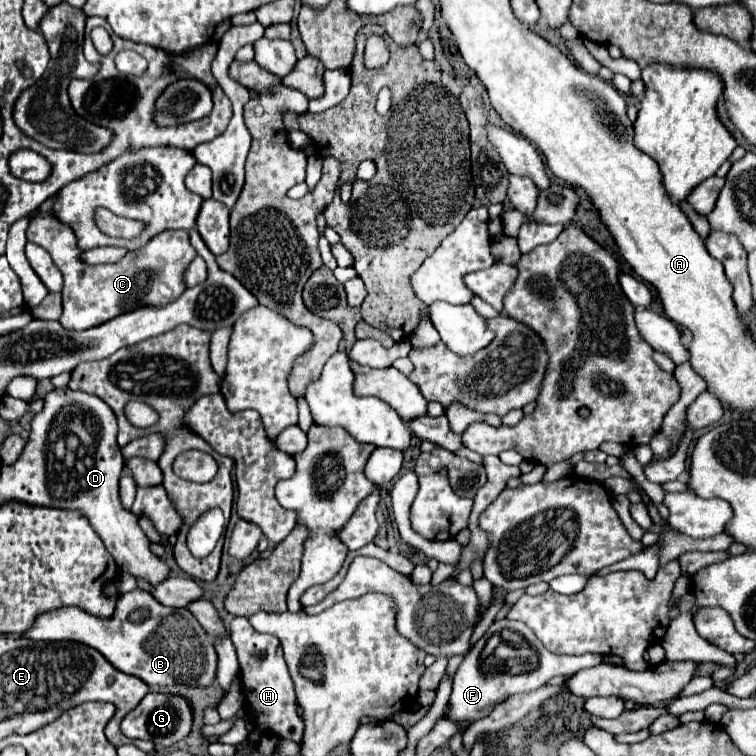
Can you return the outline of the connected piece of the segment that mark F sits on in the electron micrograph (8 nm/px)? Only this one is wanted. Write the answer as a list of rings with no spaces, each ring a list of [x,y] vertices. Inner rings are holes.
[[[498,620],[494,622],[492,626],[485,632],[485,634],[472,646],[472,650],[464,656],[462,664],[458,666],[458,672],[452,680],[452,696],[450,696],[450,714],[448,718],[450,720],[478,720],[478,718],[484,718],[488,716],[488,712],[504,702],[508,696],[512,694],[520,694],[520,692],[530,692],[530,690],[536,690],[540,686],[544,686],[550,678],[554,676],[568,676],[568,674],[576,674],[578,670],[582,668],[592,668],[602,662],[602,656],[598,654],[583,654],[579,656],[558,656],[558,654],[552,654],[550,650],[544,648],[544,644],[534,636],[534,632],[522,624],[522,622],[516,622],[516,620]],[[502,628],[510,628],[510,630],[516,630],[516,632],[524,632],[524,638],[528,640],[528,644],[532,648],[536,648],[538,656],[540,656],[540,666],[536,670],[530,670],[530,672],[522,672],[522,674],[510,674],[510,672],[498,672],[498,674],[484,674],[482,668],[480,668],[480,652],[484,648],[484,644],[489,637],[494,633],[499,633]]]

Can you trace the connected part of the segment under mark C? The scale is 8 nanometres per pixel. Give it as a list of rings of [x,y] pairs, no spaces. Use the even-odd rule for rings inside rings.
[[[36,216],[30,218],[30,226],[26,230],[30,242],[42,246],[58,266],[64,276],[62,302],[64,312],[60,316],[60,324],[68,330],[86,330],[98,326],[120,312],[128,312],[138,306],[160,306],[176,300],[184,292],[182,272],[196,258],[196,250],[190,244],[190,236],[186,230],[164,230],[154,236],[142,250],[128,252],[116,264],[100,264],[88,266],[78,260],[78,246],[74,232],[70,226],[62,224],[52,216]]]

